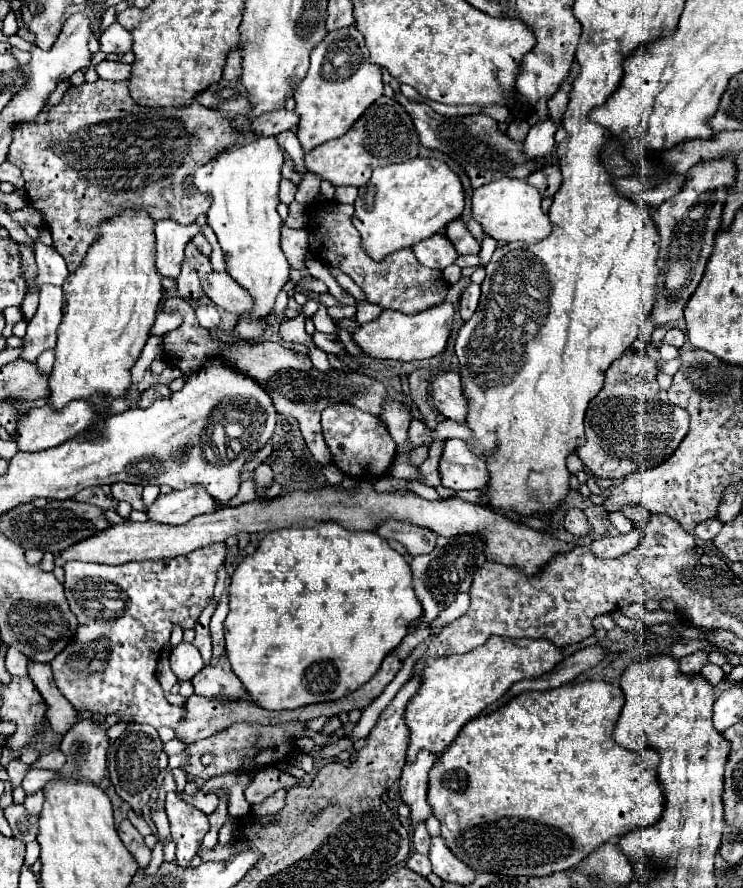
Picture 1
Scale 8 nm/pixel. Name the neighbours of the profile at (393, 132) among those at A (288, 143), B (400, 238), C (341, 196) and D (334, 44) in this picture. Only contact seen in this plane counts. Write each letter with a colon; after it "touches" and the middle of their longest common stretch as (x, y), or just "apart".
A: touches (303, 163)
B: touches (386, 165)
C: touches (347, 185)
D: touches (347, 129)

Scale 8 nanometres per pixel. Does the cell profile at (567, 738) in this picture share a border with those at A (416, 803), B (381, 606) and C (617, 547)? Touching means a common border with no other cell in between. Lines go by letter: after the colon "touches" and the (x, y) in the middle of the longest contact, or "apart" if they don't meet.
A: touches (428, 785)
B: apart
C: apart

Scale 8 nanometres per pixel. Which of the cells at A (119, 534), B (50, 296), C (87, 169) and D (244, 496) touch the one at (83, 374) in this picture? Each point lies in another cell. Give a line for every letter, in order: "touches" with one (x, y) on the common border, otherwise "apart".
A: apart
B: touches (61, 319)
C: touches (109, 217)
D: apart

